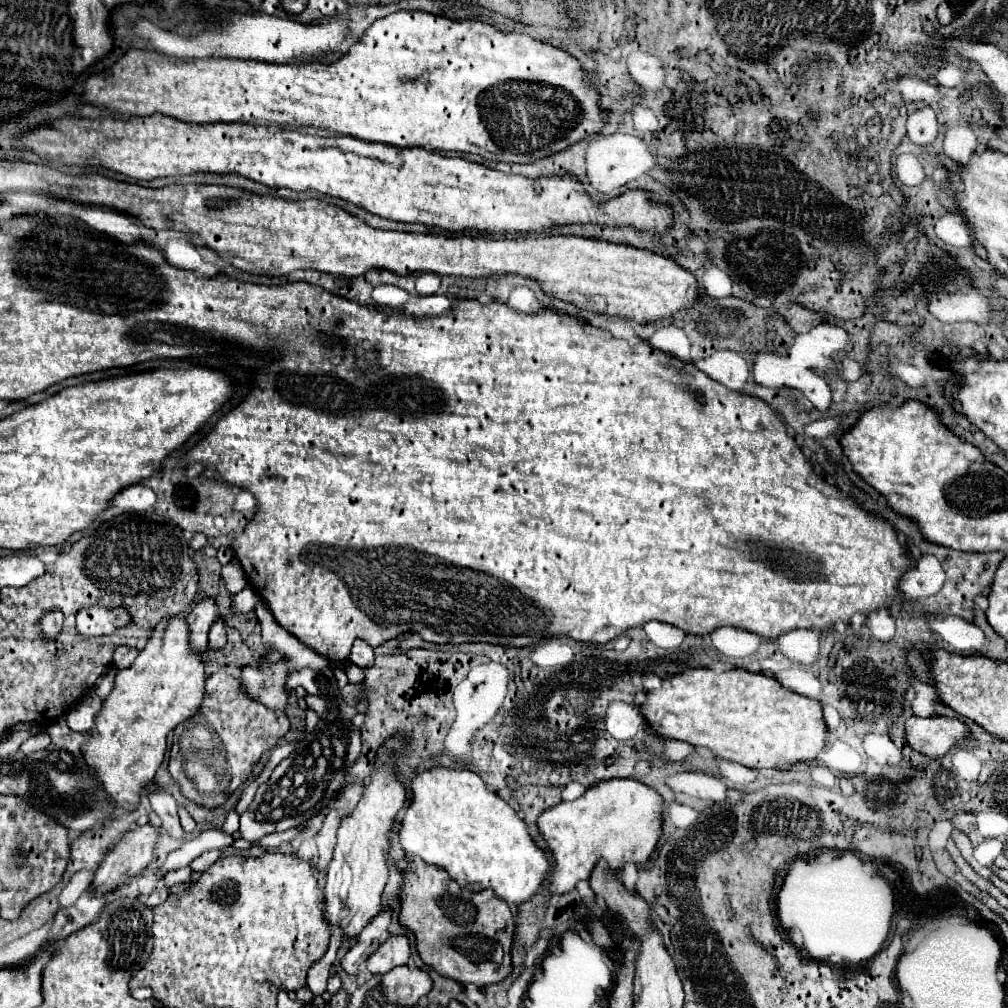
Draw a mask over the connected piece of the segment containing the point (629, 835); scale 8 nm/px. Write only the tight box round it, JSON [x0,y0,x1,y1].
[538,779,662,893]

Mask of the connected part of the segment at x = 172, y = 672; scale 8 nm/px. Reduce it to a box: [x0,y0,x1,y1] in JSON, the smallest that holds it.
[84,615,206,809]

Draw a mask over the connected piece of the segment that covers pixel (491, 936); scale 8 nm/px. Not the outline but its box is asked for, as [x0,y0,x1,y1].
[400,857,514,987]

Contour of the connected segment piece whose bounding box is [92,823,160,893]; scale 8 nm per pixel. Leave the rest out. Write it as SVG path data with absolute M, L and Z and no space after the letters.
M152 823L138 825L134 831L126 833L104 857L96 869L94 887L98 893L118 889L126 883L130 875L140 875L152 861L154 843L160 837L160 827Z

